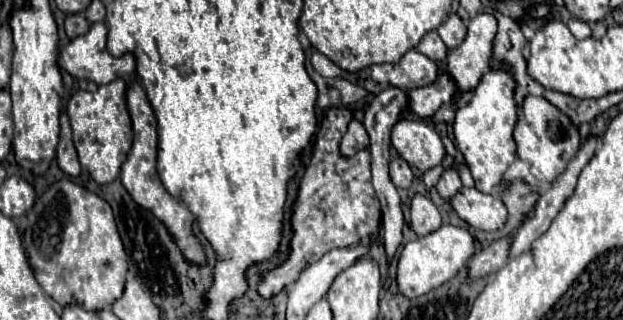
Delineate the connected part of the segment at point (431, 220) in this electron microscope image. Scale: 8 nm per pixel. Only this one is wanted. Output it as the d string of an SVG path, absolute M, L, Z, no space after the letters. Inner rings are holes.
M415 195L411 201L411 227L419 237L433 233L441 225L441 215L431 199L423 195Z

